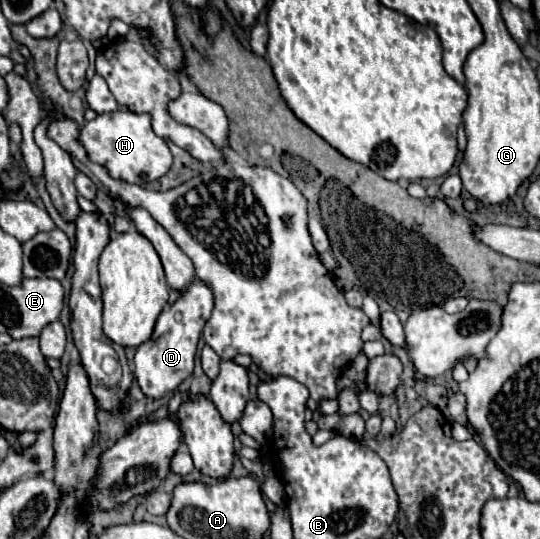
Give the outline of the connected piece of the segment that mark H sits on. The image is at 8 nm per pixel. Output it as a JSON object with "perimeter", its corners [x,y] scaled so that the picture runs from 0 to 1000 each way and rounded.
{"perimeter":[[[239,204],[183,212],[180,219],[150,234],[146,263],[161,278],[169,301],[194,308],[206,330],[220,330],[239,341],[269,345],[272,338],[283,338],[309,323],[320,301],[309,263],[283,245],[276,212],[243,212]]]}

